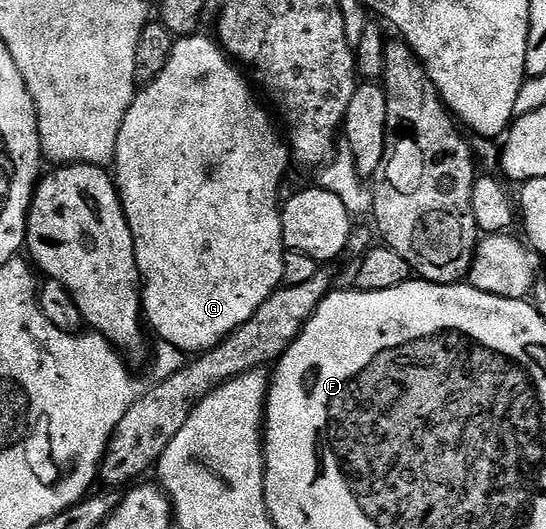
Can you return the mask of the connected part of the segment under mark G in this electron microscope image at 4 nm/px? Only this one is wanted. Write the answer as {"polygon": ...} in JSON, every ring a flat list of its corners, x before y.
{"polygon":[[181,37,172,47,166,68,154,81,147,83,146,88,137,93,136,99,126,112,126,120,122,120,114,161,116,189,120,191,120,203,130,224,130,232,134,236,134,252,142,283,143,317,150,330,152,325,152,330,160,342,168,342,174,348,185,352,191,350,203,352,217,346,239,326,246,324,246,320,250,320,250,316,254,316,254,312,258,312,258,308,266,304,268,297,280,289,282,285,280,262,276,260,268,262,268,226,275,227,279,223,280,210,278,202,276,206,276,197,280,194,280,177,287,172,288,162,290,163,289,143,282,137,281,131,280,134,276,131,271,116,260,107,259,100,252,95,253,87,249,79,237,69,233,59,224,53,219,41,211,37,210,39,200,37]]}

